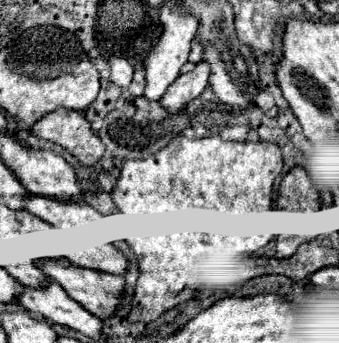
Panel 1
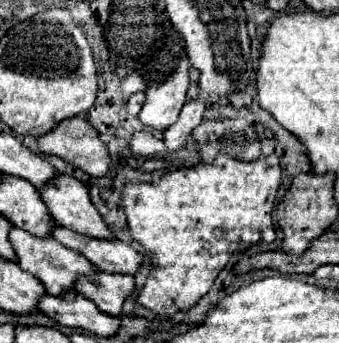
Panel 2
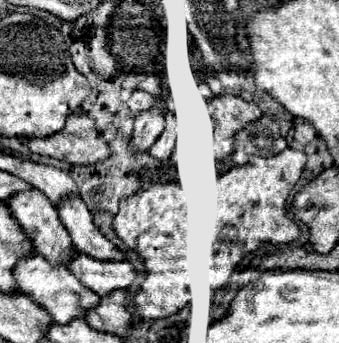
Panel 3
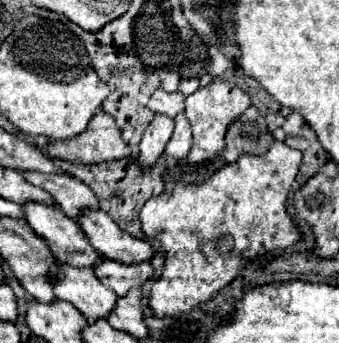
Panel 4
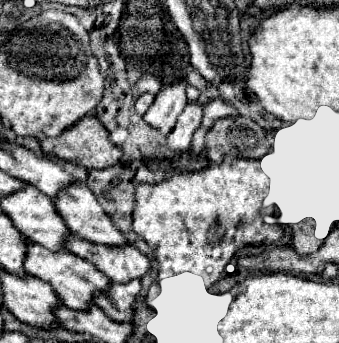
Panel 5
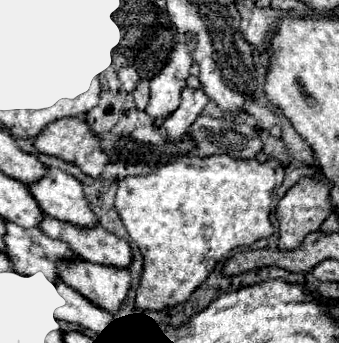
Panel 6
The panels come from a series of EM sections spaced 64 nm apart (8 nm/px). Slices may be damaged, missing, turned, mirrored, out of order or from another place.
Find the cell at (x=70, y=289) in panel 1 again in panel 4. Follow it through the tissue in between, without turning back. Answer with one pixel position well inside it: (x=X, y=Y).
(x=128, y=315)

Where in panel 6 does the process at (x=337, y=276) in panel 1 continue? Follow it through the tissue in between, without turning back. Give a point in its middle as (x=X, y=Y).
(x=331, y=271)

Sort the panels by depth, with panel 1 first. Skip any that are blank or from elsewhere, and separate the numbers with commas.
1, 6, 2, 5, 3, 4

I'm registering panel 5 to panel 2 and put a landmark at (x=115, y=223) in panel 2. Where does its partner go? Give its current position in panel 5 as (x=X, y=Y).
(x=116, y=221)

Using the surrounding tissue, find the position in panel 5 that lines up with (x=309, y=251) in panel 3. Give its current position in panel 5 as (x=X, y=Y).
(x=298, y=252)

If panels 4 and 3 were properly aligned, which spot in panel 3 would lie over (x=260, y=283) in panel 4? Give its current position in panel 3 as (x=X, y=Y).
(x=266, y=279)

